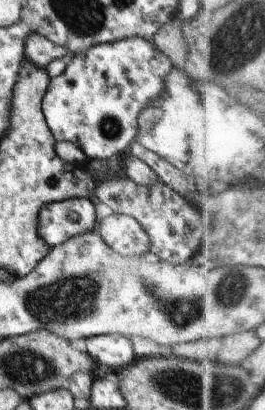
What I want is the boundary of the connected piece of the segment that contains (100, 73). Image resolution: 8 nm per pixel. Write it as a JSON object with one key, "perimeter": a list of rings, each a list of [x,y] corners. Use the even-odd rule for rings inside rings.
{"perimeter":[[[142,37],[102,43],[76,53],[64,72],[50,79],[44,95],[43,115],[48,128],[56,141],[75,144],[88,160],[110,160],[123,156],[138,134],[139,112],[161,95],[165,87],[165,76],[173,68],[169,57],[161,53],[153,41],[147,41]]]}

